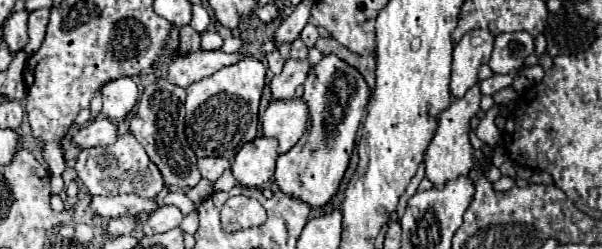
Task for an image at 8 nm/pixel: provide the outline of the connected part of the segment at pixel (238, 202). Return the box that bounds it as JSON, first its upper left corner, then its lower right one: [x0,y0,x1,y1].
[222,195,264,229]

